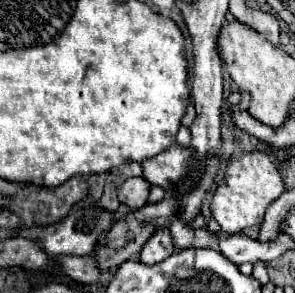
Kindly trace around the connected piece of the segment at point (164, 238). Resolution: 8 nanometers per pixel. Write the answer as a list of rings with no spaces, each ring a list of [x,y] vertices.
[[[165,225],[144,243],[144,247],[140,251],[140,261],[144,265],[154,265],[154,263],[160,263],[166,257],[170,257],[170,253],[174,253],[174,249],[172,249],[169,227]]]

